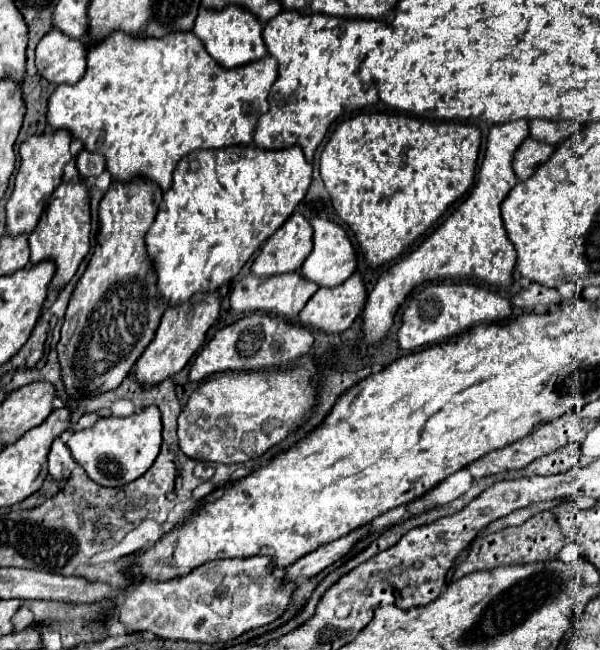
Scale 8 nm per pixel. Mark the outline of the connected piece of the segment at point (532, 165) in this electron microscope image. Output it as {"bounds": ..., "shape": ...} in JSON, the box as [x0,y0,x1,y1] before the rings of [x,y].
{"bounds":[514,138,554,180],"shape":[[[526,138],[514,154],[514,172],[518,180],[528,180],[530,176],[534,176],[538,166],[542,166],[552,152],[554,152],[554,146],[538,142],[534,138]]]}

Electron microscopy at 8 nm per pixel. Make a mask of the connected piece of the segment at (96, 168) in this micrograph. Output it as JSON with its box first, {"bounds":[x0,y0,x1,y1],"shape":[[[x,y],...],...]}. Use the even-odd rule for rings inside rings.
{"bounds":[76,150,104,180],"shape":[[[82,150],[76,158],[76,168],[78,168],[78,174],[86,180],[90,176],[98,176],[104,172],[104,158],[100,154],[92,154],[92,152],[86,152]]]}

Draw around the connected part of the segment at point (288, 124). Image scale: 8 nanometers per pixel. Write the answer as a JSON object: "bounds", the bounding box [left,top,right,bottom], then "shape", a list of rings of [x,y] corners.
{"bounds":[254,10,392,162],"shape":[[[290,10],[274,16],[264,26],[262,38],[268,52],[278,60],[278,78],[268,96],[270,108],[260,116],[254,130],[254,144],[264,150],[282,150],[296,144],[304,150],[306,158],[314,162],[314,150],[334,120],[352,116],[378,102],[378,89],[360,84],[358,68],[366,54],[392,29],[391,23],[392,20],[387,21],[387,13],[376,20],[332,18],[326,14],[302,16]]]}

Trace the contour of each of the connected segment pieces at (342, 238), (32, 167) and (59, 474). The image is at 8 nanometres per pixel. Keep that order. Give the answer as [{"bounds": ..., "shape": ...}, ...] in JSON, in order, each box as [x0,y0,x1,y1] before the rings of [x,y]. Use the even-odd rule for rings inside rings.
[{"bounds":[300,218,356,288],"shape":[[[312,218],[312,228],[314,228],[314,248],[310,252],[310,256],[304,260],[300,274],[322,286],[322,288],[334,288],[340,286],[344,280],[348,280],[354,270],[356,270],[356,254],[354,254],[354,246],[348,240],[344,228],[340,228],[338,224],[330,222],[330,220],[322,220],[322,218]]]},{"bounds":[6,132,72,236],"shape":[[[52,132],[44,136],[32,136],[20,146],[20,168],[14,178],[14,192],[6,204],[6,230],[8,236],[28,236],[32,230],[36,230],[40,216],[46,208],[48,198],[52,192],[62,184],[62,170],[66,162],[72,160],[70,154],[70,134],[68,132]]]},{"bounds":[48,438,76,480],"shape":[[[56,438],[50,448],[50,454],[48,454],[48,474],[54,480],[68,480],[74,466],[76,466],[76,462],[74,462],[68,446],[60,438]]]}]

